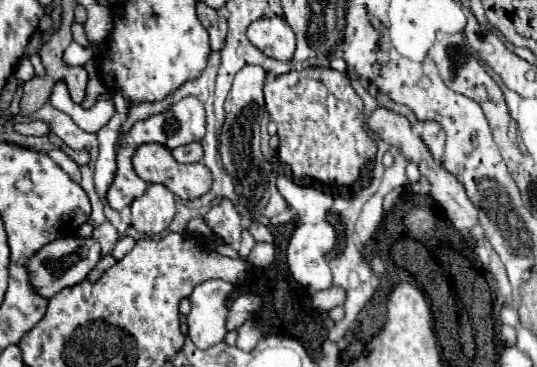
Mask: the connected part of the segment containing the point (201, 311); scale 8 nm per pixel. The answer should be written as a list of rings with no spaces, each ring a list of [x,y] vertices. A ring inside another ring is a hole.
[[[214,278],[198,284],[190,294],[192,312],[186,318],[188,336],[196,348],[206,350],[226,336],[226,314],[234,284]]]

